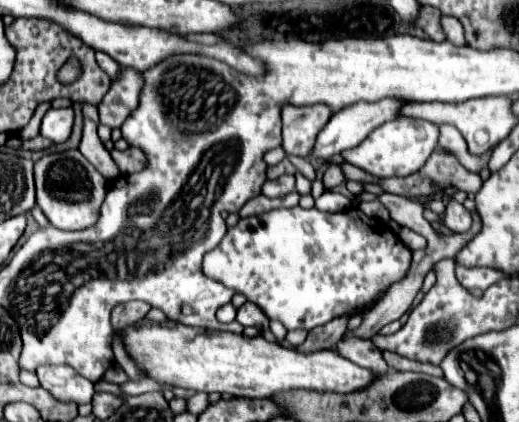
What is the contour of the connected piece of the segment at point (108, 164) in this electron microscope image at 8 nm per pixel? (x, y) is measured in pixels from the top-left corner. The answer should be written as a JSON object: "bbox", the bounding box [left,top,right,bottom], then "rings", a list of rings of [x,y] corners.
{"bbox":[78,118,120,180],"rings":[[[84,118],[84,128],[82,128],[82,140],[78,150],[82,152],[82,156],[94,164],[94,168],[106,178],[106,180],[114,180],[120,176],[120,168],[116,166],[116,162],[112,160],[110,152],[104,148],[104,144],[100,142],[98,134],[96,134],[96,122],[90,118]]]}

